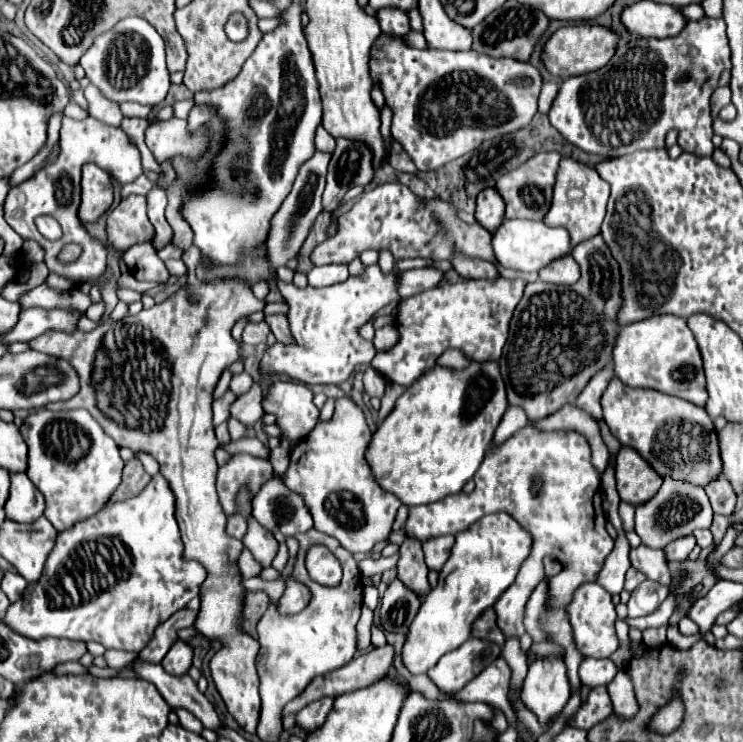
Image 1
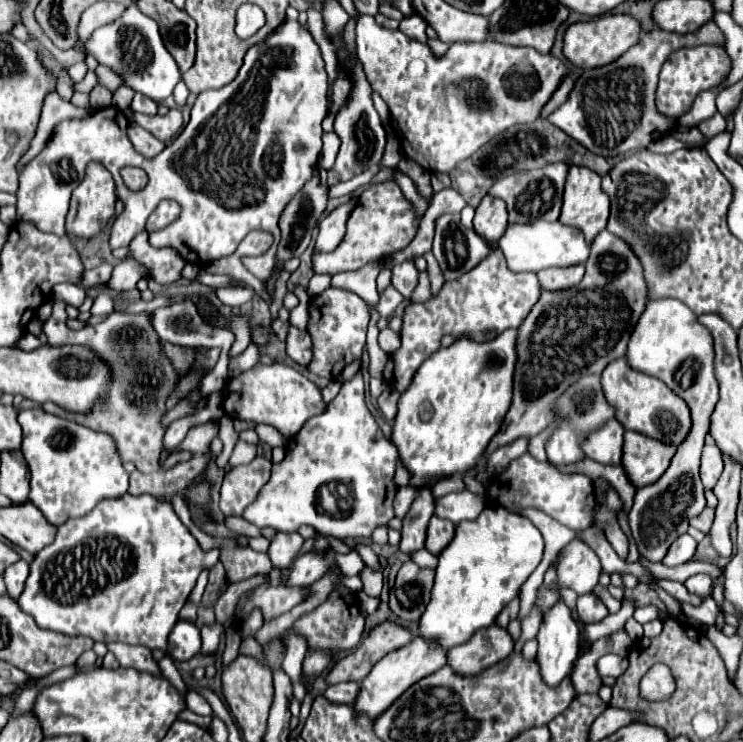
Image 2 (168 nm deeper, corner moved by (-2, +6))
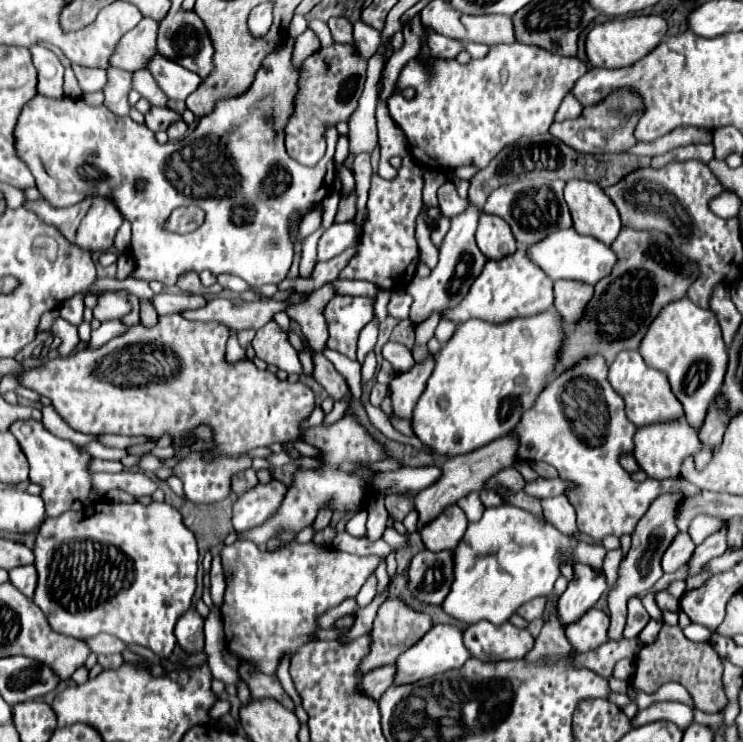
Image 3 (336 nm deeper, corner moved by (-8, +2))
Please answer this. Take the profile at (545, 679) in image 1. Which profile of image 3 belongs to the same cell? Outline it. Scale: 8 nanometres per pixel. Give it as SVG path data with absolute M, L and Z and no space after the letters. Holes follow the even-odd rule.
M574 565L574 579L568 583L568 589L560 595L556 605L556 617L566 629L576 619L580 619L606 591L604 573L592 569L590 565Z

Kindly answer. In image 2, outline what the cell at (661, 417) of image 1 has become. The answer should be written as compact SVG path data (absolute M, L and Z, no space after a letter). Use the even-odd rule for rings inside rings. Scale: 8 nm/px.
M626 357L614 359L602 371L602 387L606 399L610 399L610 403L616 407L616 419L624 425L624 429L638 431L648 437L658 437L666 443L676 443L676 445L680 445L686 433L690 431L688 405L656 377L632 369ZM678 423L680 423L680 431L678 431Z

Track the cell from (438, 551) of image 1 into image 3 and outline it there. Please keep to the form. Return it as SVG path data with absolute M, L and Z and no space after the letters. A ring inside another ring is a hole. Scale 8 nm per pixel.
M450 505L422 529L422 543L430 551L454 549L464 535L466 525L468 521L464 517L464 511L460 511L458 505Z

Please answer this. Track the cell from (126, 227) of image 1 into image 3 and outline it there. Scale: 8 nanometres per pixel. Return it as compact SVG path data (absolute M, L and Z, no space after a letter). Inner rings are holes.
M288 37L272 53L268 53L252 81L250 89L236 97L220 99L212 113L200 117L198 127L182 141L160 145L154 133L146 125L138 125L132 119L114 115L108 107L88 107L82 99L62 97L46 99L36 95L20 113L16 133L16 149L36 179L40 195L54 207L70 207L84 199L84 195L104 195L114 199L120 213L132 223L130 255L136 264L130 276L150 282L160 281L172 287L178 275L186 271L202 273L210 269L214 275L232 273L242 277L248 285L260 287L268 283L280 283L292 263L290 241L290 215L308 215L330 193L336 177L334 149L338 131L326 125L326 155L314 167L292 165L292 159L284 147L284 129L292 117L292 107L300 81L300 67L292 63L294 39ZM142 177L146 181L144 191L134 189L134 181ZM180 205L198 205L206 213L206 221L192 233L178 235L162 229L164 219L172 209Z

